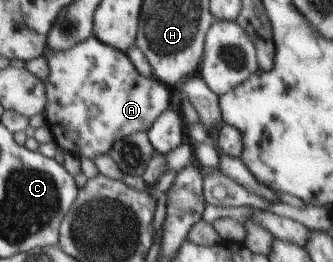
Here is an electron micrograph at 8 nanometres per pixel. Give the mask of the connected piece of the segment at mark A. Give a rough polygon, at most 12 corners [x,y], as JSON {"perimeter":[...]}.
{"perimeter":[[94,36],[48,49],[46,126],[79,159],[147,132],[171,94]]}

